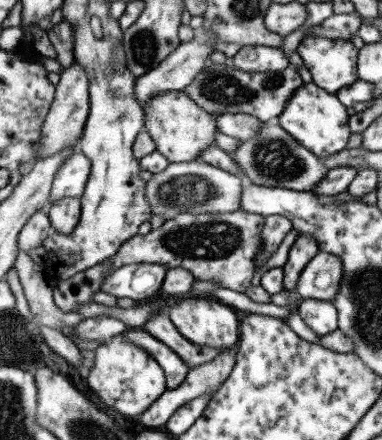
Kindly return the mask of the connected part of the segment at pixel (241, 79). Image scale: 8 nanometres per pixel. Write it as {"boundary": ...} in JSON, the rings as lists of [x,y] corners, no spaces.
{"boundary":[[[226,58],[222,65],[208,61],[204,69],[200,70],[200,74],[194,77],[182,91],[190,101],[194,101],[195,105],[211,116],[238,113],[253,115],[260,122],[265,122],[280,116],[284,104],[288,102],[294,90],[302,86],[302,83],[296,68],[290,64],[282,71],[250,74],[236,70],[232,66],[231,59]]]}

